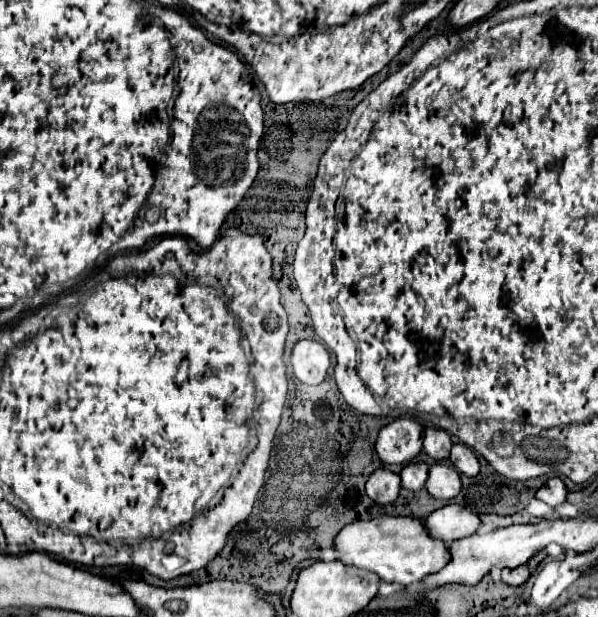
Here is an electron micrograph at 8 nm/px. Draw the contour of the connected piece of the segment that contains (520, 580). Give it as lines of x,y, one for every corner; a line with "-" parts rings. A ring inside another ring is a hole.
541,551
541,553
537,553
527,565
521,565
521,567
517,567
517,569
503,569
501,571
501,581
503,583
507,583
507,585
513,585
513,587
519,587
519,585
523,585
527,579
529,579
529,575
533,573
533,569
545,559
545,551

